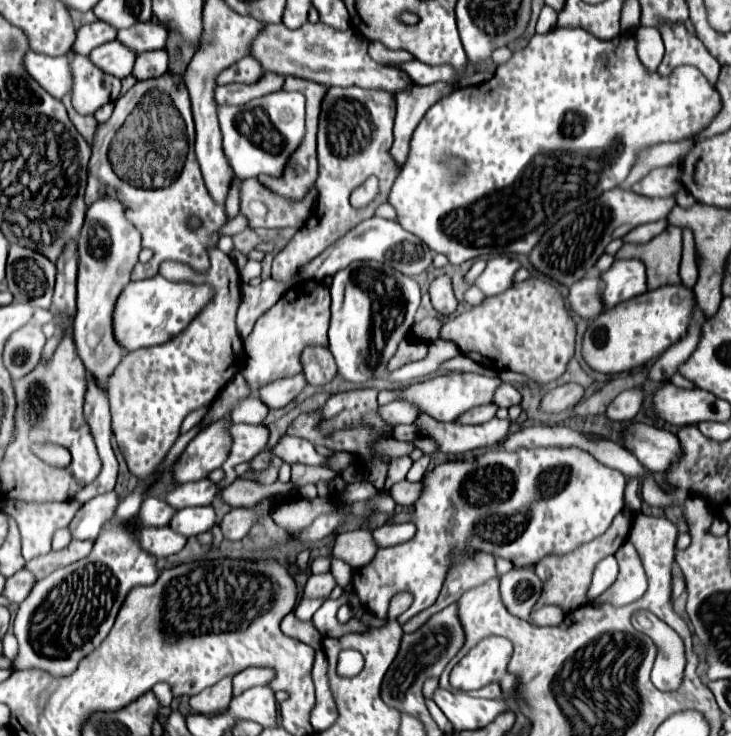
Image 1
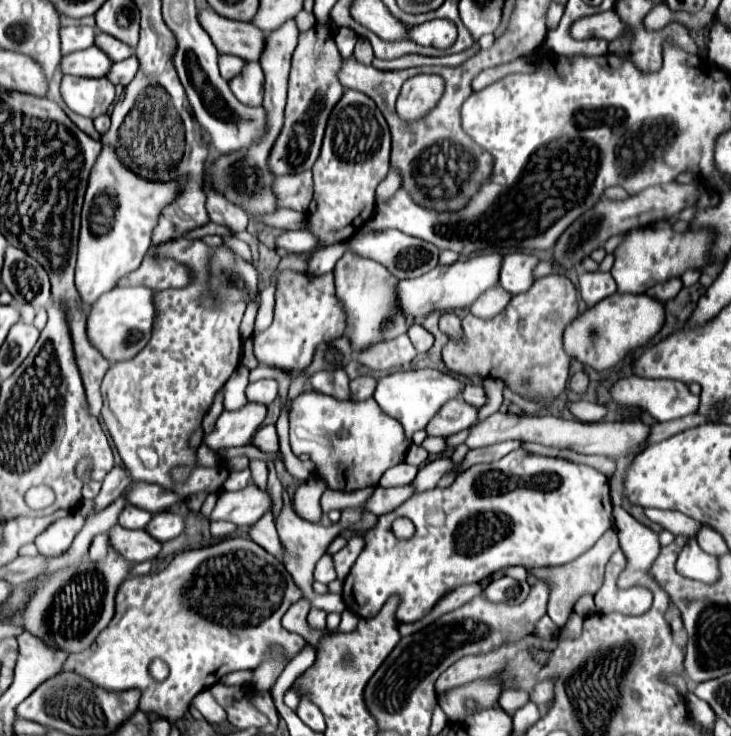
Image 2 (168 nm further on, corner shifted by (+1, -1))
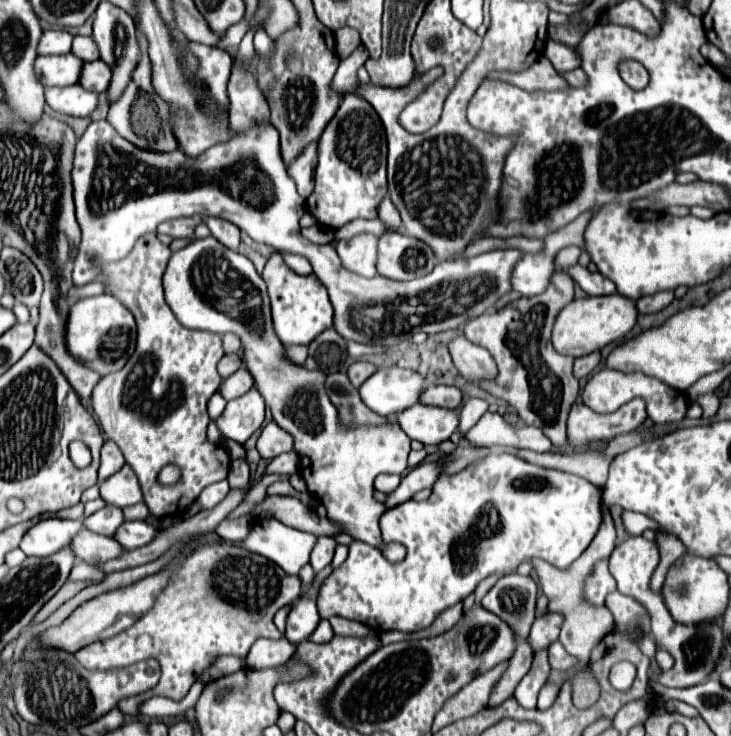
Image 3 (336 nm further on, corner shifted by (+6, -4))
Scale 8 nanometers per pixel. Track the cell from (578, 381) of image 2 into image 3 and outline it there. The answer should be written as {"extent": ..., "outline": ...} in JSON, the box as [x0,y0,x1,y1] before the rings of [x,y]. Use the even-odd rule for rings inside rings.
{"extent":[574,353,600,379],"outline":[[[590,353],[590,357],[578,357],[574,361],[574,377],[576,379],[582,379],[586,377],[600,361],[600,353]]]}

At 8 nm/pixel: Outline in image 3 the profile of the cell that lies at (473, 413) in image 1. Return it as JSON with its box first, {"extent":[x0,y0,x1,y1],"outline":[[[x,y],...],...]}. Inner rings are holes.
{"extent":[396,405,458,445],"outline":[[[414,405],[404,413],[398,413],[396,419],[410,439],[416,439],[424,445],[438,445],[458,429],[458,413],[434,405]]]}

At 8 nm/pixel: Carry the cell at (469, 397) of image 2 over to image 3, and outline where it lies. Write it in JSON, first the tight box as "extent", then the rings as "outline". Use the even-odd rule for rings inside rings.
{"extent":[422,385,464,409],"outline":[[[430,385],[422,397],[422,403],[436,405],[436,407],[448,407],[458,409],[464,403],[464,395],[458,387],[448,385]]]}

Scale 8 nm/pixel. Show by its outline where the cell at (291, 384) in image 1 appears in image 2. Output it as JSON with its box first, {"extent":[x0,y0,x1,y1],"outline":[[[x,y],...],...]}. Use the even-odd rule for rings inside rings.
{"extent":[245,380,277,404],"outline":[[[257,380],[249,382],[245,390],[247,400],[251,402],[261,402],[261,404],[271,404],[277,398],[277,382],[275,380]]]}

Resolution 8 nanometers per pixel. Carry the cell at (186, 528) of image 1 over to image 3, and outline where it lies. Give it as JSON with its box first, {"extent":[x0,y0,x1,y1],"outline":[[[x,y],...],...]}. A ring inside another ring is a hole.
{"extent":[116,521,158,549],"outline":[[[126,521],[116,531],[116,541],[126,545],[126,549],[138,549],[142,545],[148,545],[158,533],[158,527],[146,521]]]}

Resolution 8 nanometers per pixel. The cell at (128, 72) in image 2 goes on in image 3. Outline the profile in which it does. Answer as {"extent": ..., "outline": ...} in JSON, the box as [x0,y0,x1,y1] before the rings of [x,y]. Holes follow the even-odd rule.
{"extent":[80,61,114,93],"outline":[[[92,61],[84,65],[84,77],[80,77],[80,85],[84,85],[84,89],[88,91],[96,91],[96,93],[104,93],[114,77],[114,69],[110,65],[106,65],[104,61]]]}

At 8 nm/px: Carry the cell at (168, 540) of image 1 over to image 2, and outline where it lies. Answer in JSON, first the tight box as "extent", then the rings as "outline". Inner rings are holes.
{"extent":[107,524,161,562],"outline":[[[117,524],[107,534],[111,548],[127,562],[145,562],[161,552],[161,542],[151,538],[145,530],[125,530]]]}

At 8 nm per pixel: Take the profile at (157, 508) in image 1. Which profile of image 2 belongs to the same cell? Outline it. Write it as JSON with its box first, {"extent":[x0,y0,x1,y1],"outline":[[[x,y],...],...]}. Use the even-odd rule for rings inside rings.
{"extent":[119,506,151,528],"outline":[[[125,506],[125,510],[121,510],[121,514],[119,514],[119,524],[123,526],[123,528],[145,528],[147,526],[147,522],[151,520],[151,512],[145,512],[145,510],[141,510],[141,508],[135,508],[135,506]]]}

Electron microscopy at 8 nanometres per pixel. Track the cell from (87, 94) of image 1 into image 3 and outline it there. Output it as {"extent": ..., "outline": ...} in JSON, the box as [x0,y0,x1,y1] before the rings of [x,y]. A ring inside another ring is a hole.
{"extent":[46,83,98,117],"outline":[[[78,83],[70,87],[48,87],[46,103],[58,113],[72,117],[88,117],[98,107],[98,95],[86,91]]]}

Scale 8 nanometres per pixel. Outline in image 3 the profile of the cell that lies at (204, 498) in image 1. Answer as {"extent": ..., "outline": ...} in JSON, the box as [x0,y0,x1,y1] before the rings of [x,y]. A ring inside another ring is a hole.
{"extent":[100,465,144,509],"outline":[[[124,465],[120,473],[112,475],[108,481],[104,481],[104,485],[100,485],[100,497],[106,503],[120,507],[120,509],[144,501],[140,483],[128,465]]]}

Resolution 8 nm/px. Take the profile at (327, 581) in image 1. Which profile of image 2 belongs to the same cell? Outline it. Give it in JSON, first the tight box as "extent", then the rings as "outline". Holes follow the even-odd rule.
{"extent":[315,554,337,584],"outline":[[[331,554],[321,556],[321,560],[317,562],[317,568],[315,568],[315,580],[323,582],[323,584],[329,584],[335,578],[337,576],[335,576],[335,568],[333,568],[333,556]]]}

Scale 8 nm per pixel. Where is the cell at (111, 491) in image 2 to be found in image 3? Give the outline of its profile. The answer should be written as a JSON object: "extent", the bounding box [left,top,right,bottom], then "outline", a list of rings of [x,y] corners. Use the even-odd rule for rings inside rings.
{"extent":[98,441,124,483],"outline":[[[106,441],[104,449],[102,449],[102,463],[100,463],[100,471],[98,471],[98,483],[104,483],[108,477],[118,473],[122,467],[124,467],[124,457],[122,457],[120,449],[112,441]]]}

